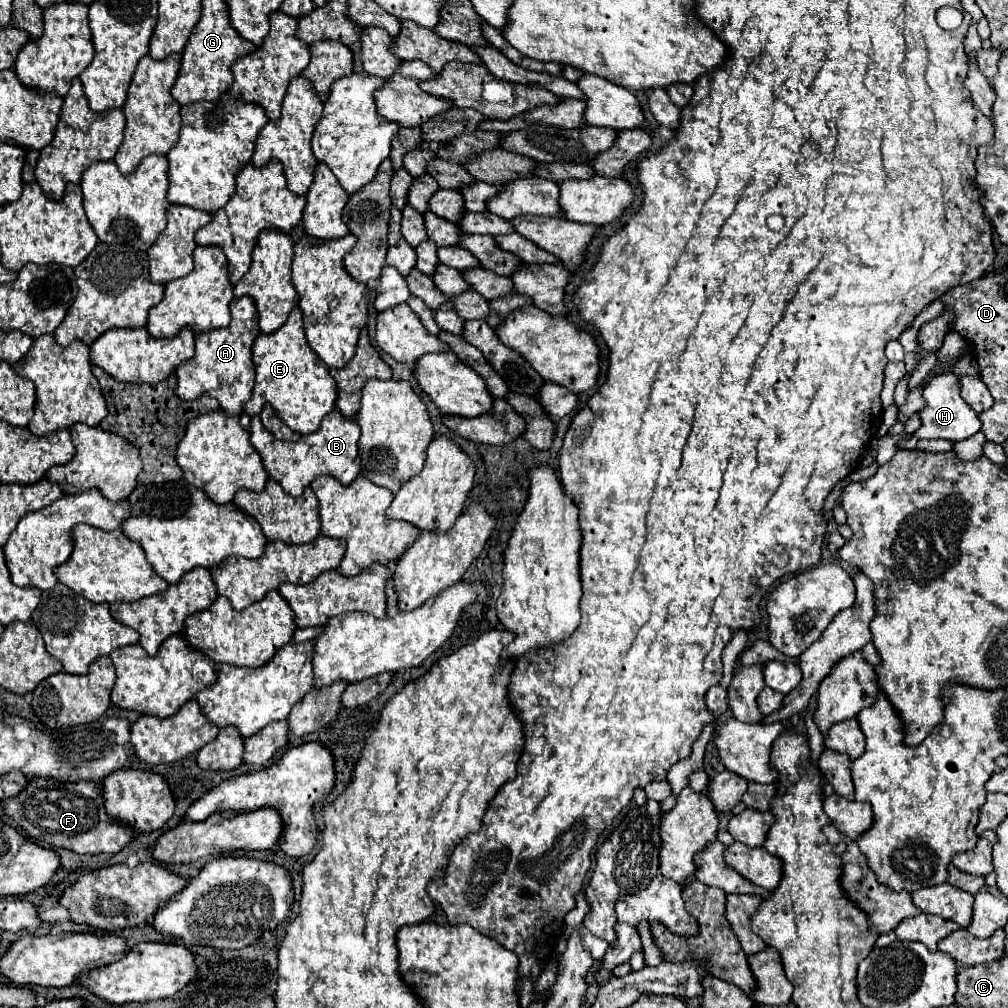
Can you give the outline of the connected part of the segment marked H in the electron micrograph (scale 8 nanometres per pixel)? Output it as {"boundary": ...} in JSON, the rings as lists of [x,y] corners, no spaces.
{"boundary":[[[949,372],[949,374],[941,374],[935,376],[933,382],[929,382],[923,390],[923,398],[925,398],[925,406],[919,412],[921,414],[921,428],[915,432],[917,438],[945,438],[945,440],[963,440],[969,438],[971,434],[975,434],[981,428],[981,420],[979,416],[961,400],[961,384],[959,384],[959,376]]]}

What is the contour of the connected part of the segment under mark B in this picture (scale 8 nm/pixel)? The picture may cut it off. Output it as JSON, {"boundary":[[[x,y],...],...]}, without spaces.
{"boundary":[[[333,410],[319,426],[319,430],[301,436],[297,442],[277,440],[269,430],[263,428],[259,416],[251,418],[251,442],[257,448],[257,452],[263,458],[263,464],[267,468],[267,474],[277,480],[283,490],[291,496],[299,496],[305,486],[309,486],[317,476],[329,474],[341,484],[351,484],[359,472],[359,436],[361,428],[357,426],[355,418],[343,416],[339,410]]]}

